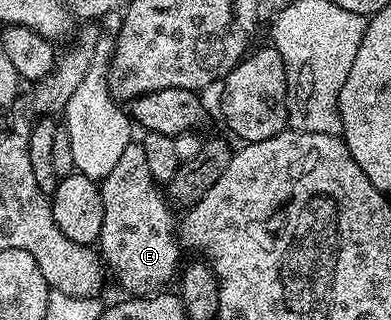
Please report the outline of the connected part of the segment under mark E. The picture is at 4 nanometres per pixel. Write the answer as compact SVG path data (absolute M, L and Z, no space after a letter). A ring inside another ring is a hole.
M131 143L125 148L116 167L100 181L100 188L104 203L104 227L97 244L102 245L100 256L105 268L118 280L123 294L149 297L165 290L169 286L166 284L170 280L173 282L180 273L180 237L176 232L175 210L163 190L162 193L158 190L161 188L152 171L148 171L141 143Z

